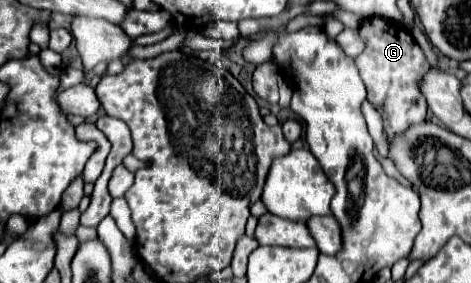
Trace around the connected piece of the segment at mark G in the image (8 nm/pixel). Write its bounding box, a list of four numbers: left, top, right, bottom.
[355,17,429,143]

